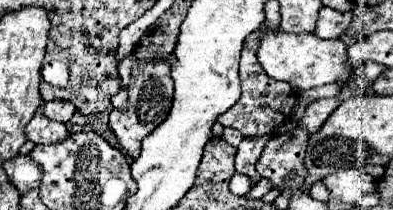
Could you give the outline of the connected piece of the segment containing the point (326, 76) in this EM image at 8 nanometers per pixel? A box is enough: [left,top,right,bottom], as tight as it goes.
[258,30,354,92]

